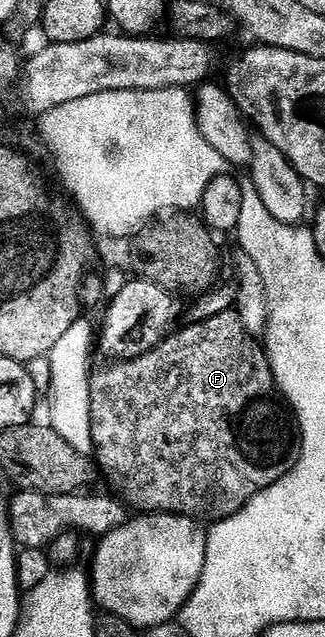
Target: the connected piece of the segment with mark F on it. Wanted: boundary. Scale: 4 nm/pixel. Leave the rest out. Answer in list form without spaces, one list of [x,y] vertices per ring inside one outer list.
[[[234,310],[222,312],[208,320],[197,320],[188,325],[188,328],[183,328],[180,332],[172,331],[170,335],[160,340],[156,348],[149,350],[149,354],[136,360],[112,363],[107,366],[111,368],[97,374],[95,372],[90,377],[93,460],[98,471],[99,468],[103,471],[108,486],[112,488],[110,491],[126,507],[128,504],[129,507],[136,508],[136,513],[172,512],[200,522],[218,522],[237,514],[258,492],[285,478],[285,474],[289,474],[295,467],[301,444],[297,439],[297,428],[293,423],[292,413],[282,403],[275,404],[275,396],[277,400],[275,376],[271,373],[271,364],[267,360],[266,351],[261,347],[260,341],[258,344],[251,337],[254,335],[243,324],[238,313]]]

